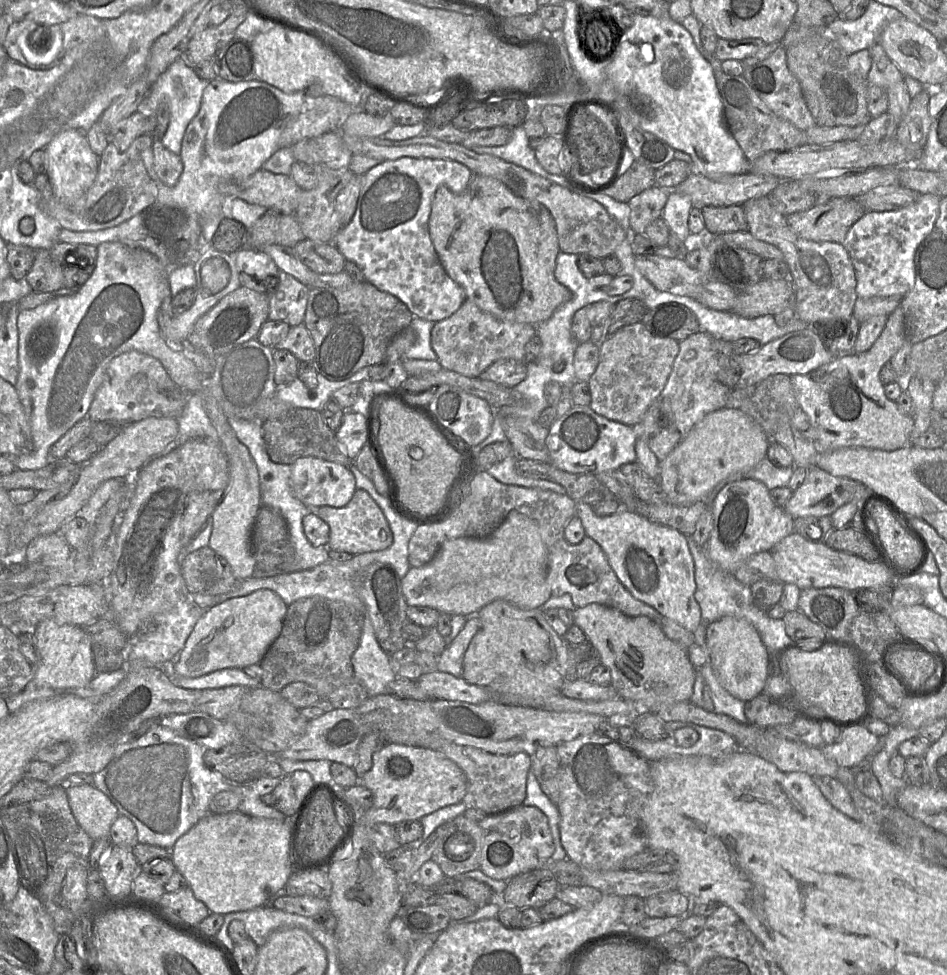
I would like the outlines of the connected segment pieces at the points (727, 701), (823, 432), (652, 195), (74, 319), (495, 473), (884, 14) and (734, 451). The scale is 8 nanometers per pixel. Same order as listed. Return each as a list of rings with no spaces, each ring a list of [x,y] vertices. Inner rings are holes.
[[[709,661],[700,668],[700,673],[705,681],[702,708],[728,715],[740,723],[749,723],[744,713],[745,701],[735,698],[722,687]]]
[[[899,306],[888,316],[881,335],[866,352],[835,358],[830,363],[808,374],[790,377],[797,402],[818,433],[818,439],[813,444],[819,452],[849,447],[862,447],[891,452],[909,444],[909,437],[914,427],[914,418],[912,415],[903,413],[896,401],[891,401],[886,397],[884,392],[885,386],[880,380],[881,369],[886,363],[890,362],[904,342],[904,312]]]
[[[653,185],[631,198],[628,202],[628,230],[631,234],[644,234],[647,226],[662,216],[671,190]]]
[[[120,242],[97,246],[94,270],[74,293],[58,296],[32,309],[21,309],[18,315],[19,374],[14,385],[28,417],[34,449],[29,454],[9,456],[16,470],[37,470],[51,461],[50,449],[75,424],[87,417],[96,391],[103,382],[110,362],[132,350],[156,357],[171,379],[191,393],[205,387],[205,376],[182,351],[173,351],[166,343],[158,324],[158,313],[170,293],[170,269],[153,253]]]
[[[516,453],[507,457],[502,462],[496,463],[487,469],[487,473],[497,481],[525,488],[540,488],[559,494],[566,494],[566,489],[553,481],[532,478],[520,475],[516,470],[516,461],[520,458]]]
[[[869,1],[866,11],[860,18],[850,21],[839,16],[825,28],[810,29],[813,30],[810,33],[821,33],[823,38],[836,42],[848,56],[851,56],[879,43],[884,27],[900,17],[902,14],[896,8]]]
[[[721,408],[708,413],[659,463],[659,484],[668,502],[689,506],[708,498],[717,485],[744,478],[743,474],[767,458],[769,438],[747,414]]]

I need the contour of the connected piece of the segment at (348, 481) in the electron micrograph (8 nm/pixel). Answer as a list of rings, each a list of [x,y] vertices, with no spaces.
[[[302,457],[291,464],[291,486],[294,495],[308,508],[344,507],[356,491],[356,479],[349,468],[317,457]]]

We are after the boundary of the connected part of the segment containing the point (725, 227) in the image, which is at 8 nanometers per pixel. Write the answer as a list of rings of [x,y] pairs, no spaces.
[[[741,205],[701,208],[706,231],[711,234],[747,231],[748,223]]]

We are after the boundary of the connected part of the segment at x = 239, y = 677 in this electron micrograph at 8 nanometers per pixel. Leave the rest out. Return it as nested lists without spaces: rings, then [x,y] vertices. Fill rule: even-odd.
[[[173,663],[156,667],[162,667],[166,675],[175,685],[190,690],[218,689],[233,685],[245,686],[247,688],[261,686],[258,680],[252,679],[243,669],[239,668],[225,668],[200,677],[187,678],[173,672]]]

